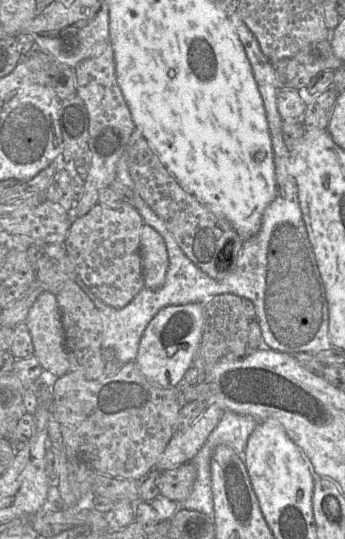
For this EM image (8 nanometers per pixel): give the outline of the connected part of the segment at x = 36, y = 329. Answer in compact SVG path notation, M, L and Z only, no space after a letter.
M50 291L42 292L31 306L25 322L32 338L34 356L43 368L42 379L50 383L54 376L60 377L67 373L70 364L56 295Z

